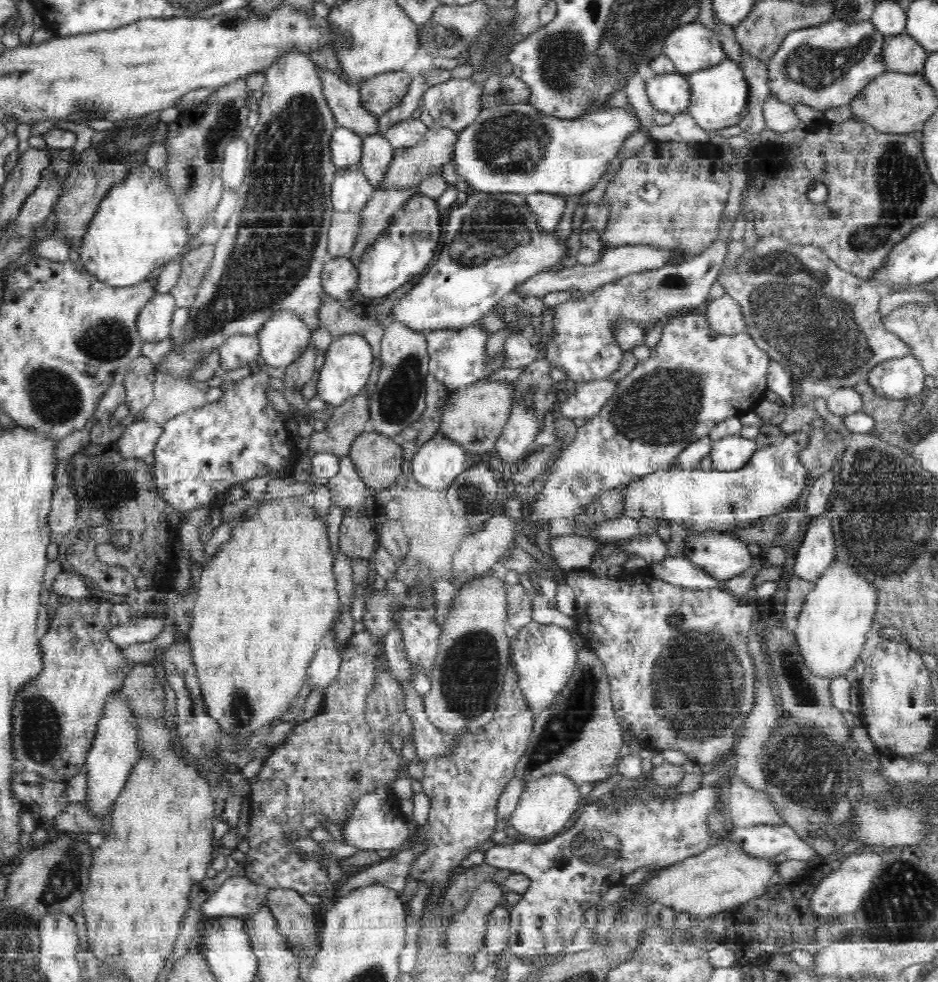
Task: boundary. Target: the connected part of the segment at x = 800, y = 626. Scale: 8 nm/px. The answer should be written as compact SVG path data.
M833 563L815 582L798 617L791 621L791 640L807 672L814 677L833 679L845 675L856 662L866 634L875 625L875 592L854 570Z

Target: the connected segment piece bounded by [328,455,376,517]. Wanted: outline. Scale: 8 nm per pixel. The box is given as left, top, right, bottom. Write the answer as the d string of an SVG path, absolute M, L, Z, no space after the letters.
M348 455L341 460L338 474L330 478L328 488L331 504L340 508L343 516L366 517L376 513L376 510L366 506L369 488L362 477L358 476Z

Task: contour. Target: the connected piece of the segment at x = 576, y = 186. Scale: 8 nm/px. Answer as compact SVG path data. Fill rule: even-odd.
M517 103L481 110L480 115L460 131L454 162L458 176L466 181L471 191L483 193L550 193L570 196L592 190L605 174L611 160L616 158L622 144L640 126L635 112L616 108L598 110L576 121L560 121L543 117L528 104Z

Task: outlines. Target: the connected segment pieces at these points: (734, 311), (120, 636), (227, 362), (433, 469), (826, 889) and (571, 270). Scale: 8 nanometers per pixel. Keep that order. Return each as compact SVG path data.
M726 294L707 301L705 317L713 335L733 335L745 332L738 303Z
M152 617L142 622L128 623L112 631L112 637L119 646L126 647L138 642L152 641L163 630L164 617Z
M233 335L228 337L220 351L220 368L224 372L234 372L261 356L257 335Z
M440 433L421 445L411 461L416 483L434 492L448 490L465 470L466 451Z
M868 851L846 855L838 869L818 880L818 886L810 895L810 908L818 912L817 916L823 920L829 919L832 915L843 916L844 912L854 912L861 899L868 895L868 890L880 878L880 866L882 866L882 856L878 852Z
M639 243L639 244L622 244L614 248L605 248L601 253L600 258L594 264L581 264L576 262L574 266L559 266L558 269L542 268L538 272L534 272L532 276L520 280L514 284L512 291L520 296L544 296L546 292L552 290L565 290L571 288L582 290L590 290L591 287L598 286L602 282L610 282L614 278L622 278L622 275L630 274L638 270L650 270L666 265L678 264L678 260L689 260L689 258L696 258L689 247L680 246L658 246L657 243Z

